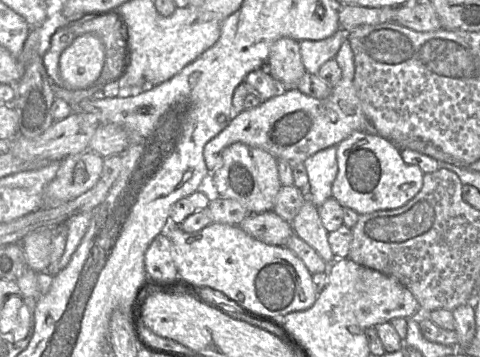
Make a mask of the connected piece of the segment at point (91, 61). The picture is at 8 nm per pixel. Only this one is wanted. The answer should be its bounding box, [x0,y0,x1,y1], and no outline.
[60,34,105,89]

